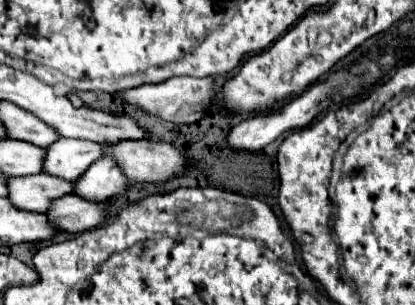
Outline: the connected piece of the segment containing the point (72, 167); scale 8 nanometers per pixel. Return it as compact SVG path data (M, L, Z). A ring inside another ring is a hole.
M60 137L52 147L46 147L44 157L44 173L74 181L80 177L90 163L102 157L102 145L82 139Z

